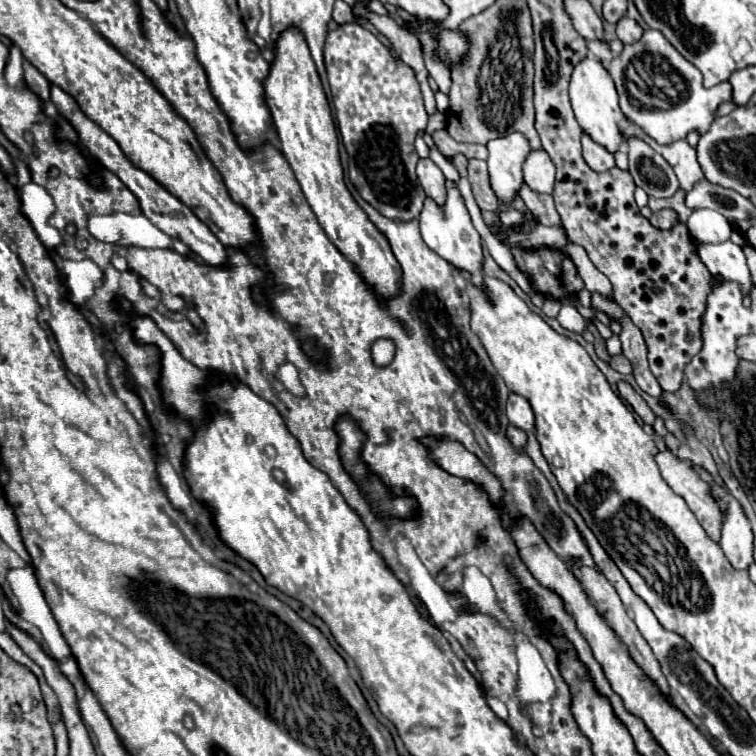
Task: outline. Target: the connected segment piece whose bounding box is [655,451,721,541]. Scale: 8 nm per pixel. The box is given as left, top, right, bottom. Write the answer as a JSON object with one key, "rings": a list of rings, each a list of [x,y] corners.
{"rings":[[[661,451],[655,459],[667,485],[687,501],[689,509],[695,513],[707,535],[711,535],[713,541],[719,541],[721,515],[717,509],[717,501],[707,495],[707,485],[697,479],[691,463],[679,461],[671,451]]]}

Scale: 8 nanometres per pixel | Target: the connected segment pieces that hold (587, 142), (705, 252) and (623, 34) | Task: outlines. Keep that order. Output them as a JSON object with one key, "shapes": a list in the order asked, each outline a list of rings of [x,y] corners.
{"shapes":[[[[583,133],[581,143],[583,143],[583,159],[587,161],[587,165],[589,165],[593,171],[603,173],[603,171],[615,167],[613,155],[611,155],[609,151],[605,151],[601,145],[597,145],[595,141],[591,141],[591,137],[587,137],[585,133]]],[[[695,241],[695,249],[699,249],[701,261],[707,265],[707,269],[713,275],[719,275],[727,281],[737,281],[743,289],[743,293],[751,287],[751,275],[745,263],[745,255],[739,245],[733,241],[723,243],[699,243]]],[[[623,17],[623,19],[617,23],[617,37],[619,37],[625,45],[633,45],[635,41],[639,41],[641,35],[643,35],[643,29],[641,29],[641,25],[639,25],[635,19]]]]}

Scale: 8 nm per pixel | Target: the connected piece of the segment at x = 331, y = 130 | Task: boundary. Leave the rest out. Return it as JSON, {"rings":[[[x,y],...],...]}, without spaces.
{"rings":[[[283,29],[275,41],[273,63],[265,77],[265,101],[271,111],[281,151],[289,161],[313,213],[321,227],[337,249],[349,257],[363,279],[375,289],[379,297],[393,297],[399,293],[399,265],[391,253],[391,247],[367,219],[363,209],[355,203],[343,181],[343,167],[339,161],[337,133],[331,117],[331,109],[317,75],[315,63],[307,49],[307,41],[299,29]]]}

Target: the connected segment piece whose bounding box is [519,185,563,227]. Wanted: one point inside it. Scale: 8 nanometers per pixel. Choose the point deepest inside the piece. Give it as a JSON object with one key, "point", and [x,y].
{"point":[541,206]}

